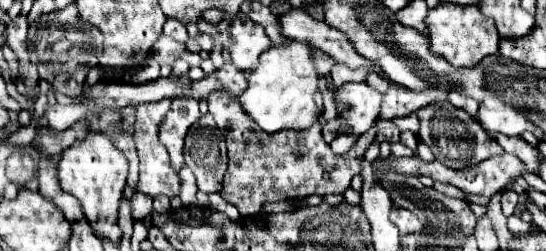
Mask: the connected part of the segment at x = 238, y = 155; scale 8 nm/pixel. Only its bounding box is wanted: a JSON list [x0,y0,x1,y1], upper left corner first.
[208,93,376,217]

